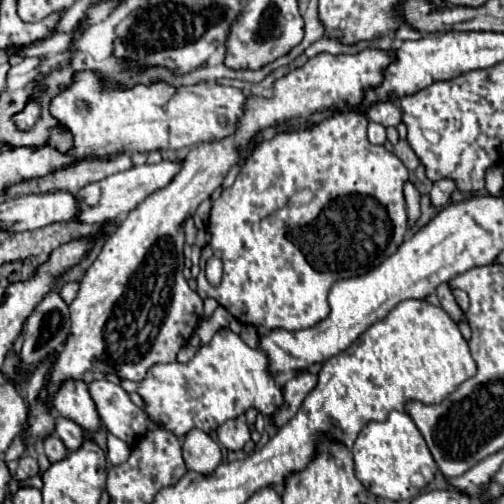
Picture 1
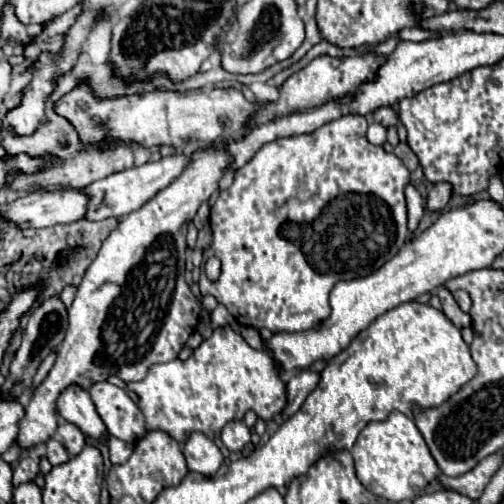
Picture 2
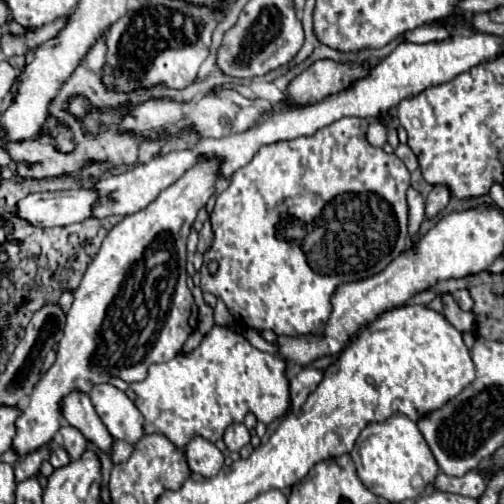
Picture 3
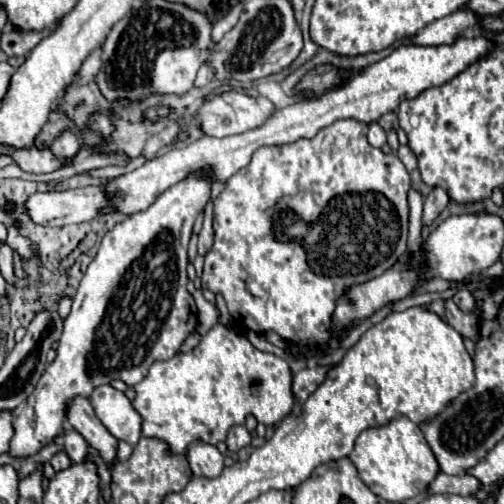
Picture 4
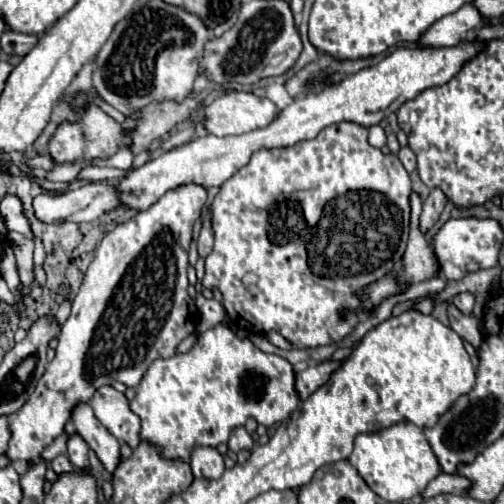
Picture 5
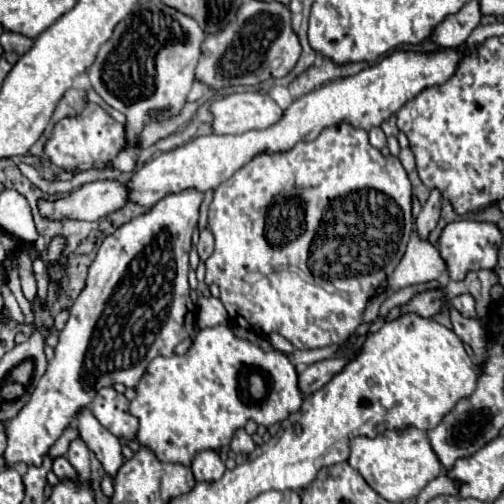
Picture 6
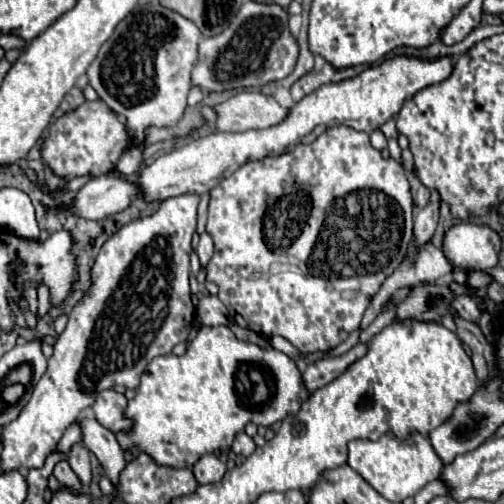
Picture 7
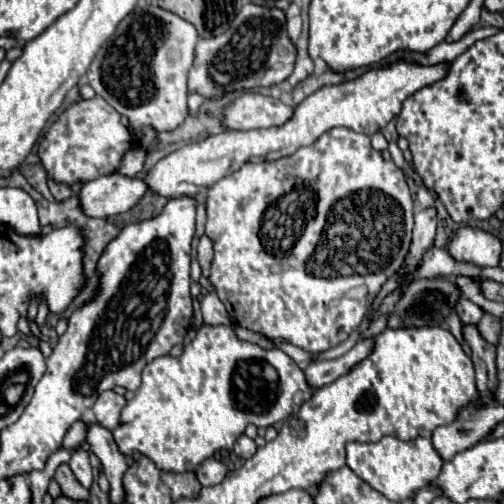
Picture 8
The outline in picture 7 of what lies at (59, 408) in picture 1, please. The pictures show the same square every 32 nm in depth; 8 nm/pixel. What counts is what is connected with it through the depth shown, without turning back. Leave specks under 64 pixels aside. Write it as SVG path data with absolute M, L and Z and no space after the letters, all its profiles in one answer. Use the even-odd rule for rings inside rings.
M80 420L80 426L82 426L82 434L84 434L84 446L88 446L96 458L100 460L102 468L104 468L104 474L110 478L112 486L114 486L114 492L112 492L112 498L116 498L116 492L118 492L118 480L120 480L120 472L124 470L124 452L122 448L118 446L116 442L116 436L114 432L110 432L108 428L104 428L102 424L98 424L96 420Z

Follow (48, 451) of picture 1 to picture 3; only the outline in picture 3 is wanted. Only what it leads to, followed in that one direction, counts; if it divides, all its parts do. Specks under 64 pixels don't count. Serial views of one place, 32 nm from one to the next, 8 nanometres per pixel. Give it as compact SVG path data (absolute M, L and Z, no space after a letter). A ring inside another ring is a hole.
M50 442L50 450L52 450L52 454L50 454L50 464L52 464L54 468L64 468L64 466L70 464L70 456L66 454L66 450L64 450L60 444Z

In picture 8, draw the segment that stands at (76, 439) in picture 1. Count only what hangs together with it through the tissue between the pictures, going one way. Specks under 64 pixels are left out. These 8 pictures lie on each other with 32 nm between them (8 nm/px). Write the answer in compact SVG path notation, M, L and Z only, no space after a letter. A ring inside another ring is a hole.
M76 450L72 454L72 460L68 462L70 470L74 472L76 480L84 486L84 488L90 488L92 484L92 470L90 470L90 462L88 462L88 452L84 450Z

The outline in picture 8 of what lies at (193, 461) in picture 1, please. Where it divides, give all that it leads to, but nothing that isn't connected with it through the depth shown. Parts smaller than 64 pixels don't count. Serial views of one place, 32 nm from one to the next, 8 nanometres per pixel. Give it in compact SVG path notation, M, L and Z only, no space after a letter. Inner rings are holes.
M208 458L202 462L202 466L196 470L196 476L200 480L202 486L214 486L214 484L220 484L224 480L224 476L228 474L228 466L214 460L214 458Z

